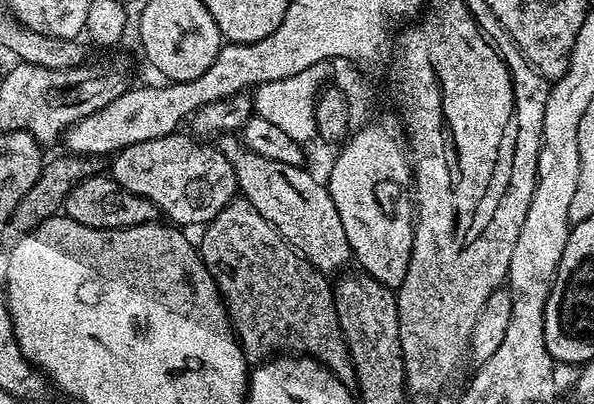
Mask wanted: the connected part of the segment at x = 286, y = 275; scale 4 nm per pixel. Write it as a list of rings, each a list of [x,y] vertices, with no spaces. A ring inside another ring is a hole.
[[[243,197],[233,199],[203,231],[202,260],[216,281],[247,360],[265,361],[279,353],[293,353],[317,359],[341,383],[353,384],[354,366],[338,328],[331,280],[291,248]]]

